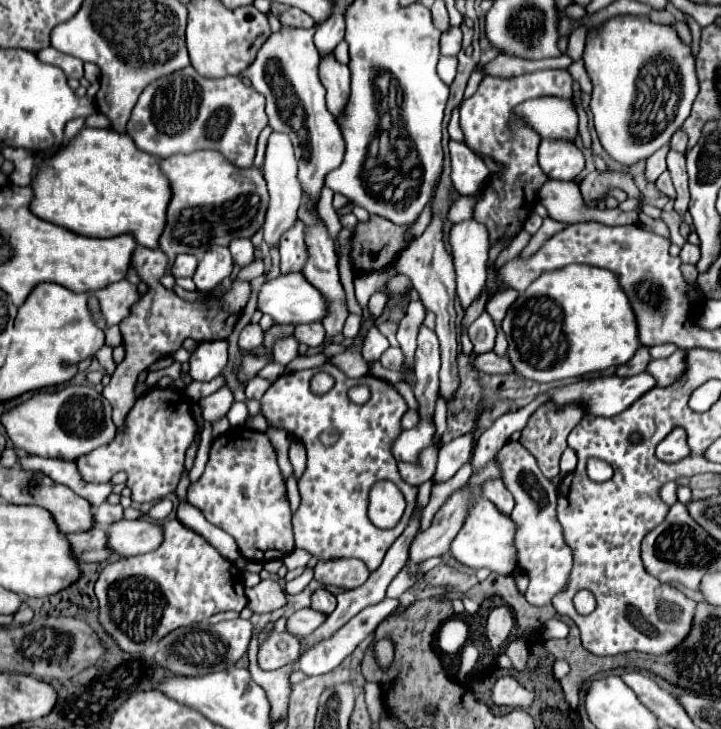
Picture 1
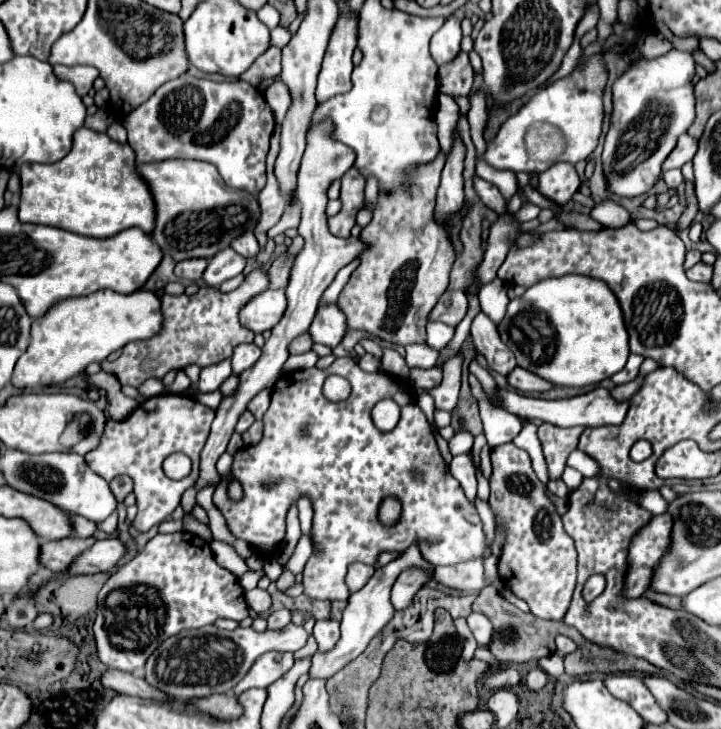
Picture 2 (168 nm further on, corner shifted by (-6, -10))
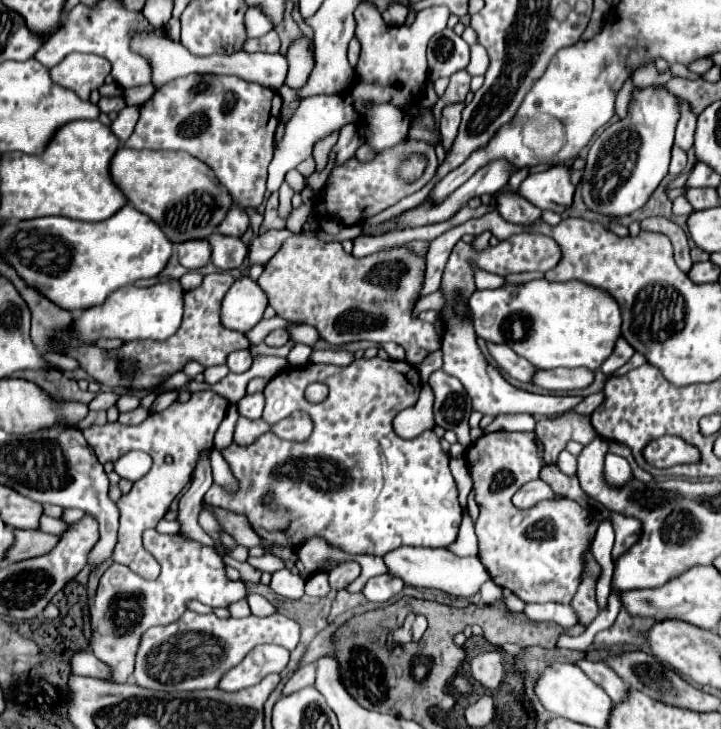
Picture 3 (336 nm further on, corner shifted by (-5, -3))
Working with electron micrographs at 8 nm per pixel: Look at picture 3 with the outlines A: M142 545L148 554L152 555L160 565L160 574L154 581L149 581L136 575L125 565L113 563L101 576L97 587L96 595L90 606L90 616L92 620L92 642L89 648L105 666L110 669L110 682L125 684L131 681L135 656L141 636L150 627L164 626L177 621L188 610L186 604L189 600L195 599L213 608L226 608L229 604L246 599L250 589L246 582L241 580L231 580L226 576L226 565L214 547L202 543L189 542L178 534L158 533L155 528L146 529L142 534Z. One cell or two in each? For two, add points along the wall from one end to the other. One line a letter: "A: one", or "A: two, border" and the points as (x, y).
A: one

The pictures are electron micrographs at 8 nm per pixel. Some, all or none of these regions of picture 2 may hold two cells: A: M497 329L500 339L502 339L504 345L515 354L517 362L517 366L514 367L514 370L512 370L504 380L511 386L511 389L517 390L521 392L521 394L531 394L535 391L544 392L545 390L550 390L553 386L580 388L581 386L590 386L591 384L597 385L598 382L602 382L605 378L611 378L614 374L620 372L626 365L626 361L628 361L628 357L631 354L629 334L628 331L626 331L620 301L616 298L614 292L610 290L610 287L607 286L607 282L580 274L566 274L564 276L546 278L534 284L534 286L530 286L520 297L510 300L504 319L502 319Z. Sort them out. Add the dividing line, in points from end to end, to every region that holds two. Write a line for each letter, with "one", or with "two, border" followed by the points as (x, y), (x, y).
A: two, border (517, 366), (536, 373), (553, 385)

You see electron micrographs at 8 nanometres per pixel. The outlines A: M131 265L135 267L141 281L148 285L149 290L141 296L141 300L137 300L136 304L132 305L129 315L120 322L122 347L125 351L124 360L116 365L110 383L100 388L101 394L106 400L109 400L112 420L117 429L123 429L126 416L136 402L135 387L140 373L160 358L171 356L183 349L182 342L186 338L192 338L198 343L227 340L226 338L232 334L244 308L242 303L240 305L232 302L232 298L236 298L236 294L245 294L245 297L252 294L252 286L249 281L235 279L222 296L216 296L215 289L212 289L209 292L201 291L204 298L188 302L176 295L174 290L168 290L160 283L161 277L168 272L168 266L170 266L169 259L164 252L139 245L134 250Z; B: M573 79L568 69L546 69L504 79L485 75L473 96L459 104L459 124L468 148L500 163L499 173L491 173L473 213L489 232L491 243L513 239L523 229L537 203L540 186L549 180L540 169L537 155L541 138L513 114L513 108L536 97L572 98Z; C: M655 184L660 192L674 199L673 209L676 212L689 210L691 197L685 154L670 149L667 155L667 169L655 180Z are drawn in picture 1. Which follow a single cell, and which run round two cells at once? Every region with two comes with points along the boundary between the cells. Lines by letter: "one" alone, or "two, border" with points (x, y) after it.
A: one
B: one
C: two, border (667, 168), (670, 172), (670, 179), (675, 192), (674, 199)

